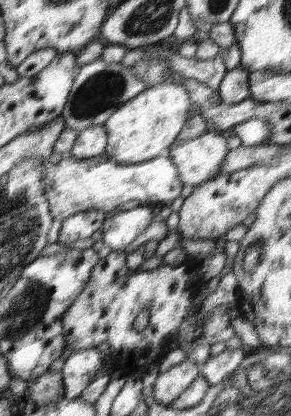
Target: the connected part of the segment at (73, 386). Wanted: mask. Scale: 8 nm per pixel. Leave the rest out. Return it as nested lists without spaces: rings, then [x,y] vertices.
[[[98,347],[74,352],[65,363],[63,374],[66,398],[76,400],[83,395],[105,366],[104,354]]]

